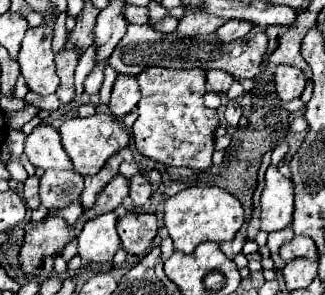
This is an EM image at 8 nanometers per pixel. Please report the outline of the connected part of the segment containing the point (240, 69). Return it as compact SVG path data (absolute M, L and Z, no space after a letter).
M129 25L123 41L117 45L109 63L115 73L141 73L147 67L169 69L223 69L235 79L255 79L261 73L263 55L267 53L267 35L257 33L251 39L237 39L233 43L221 43L217 35L183 37L179 33L161 33L151 25Z

